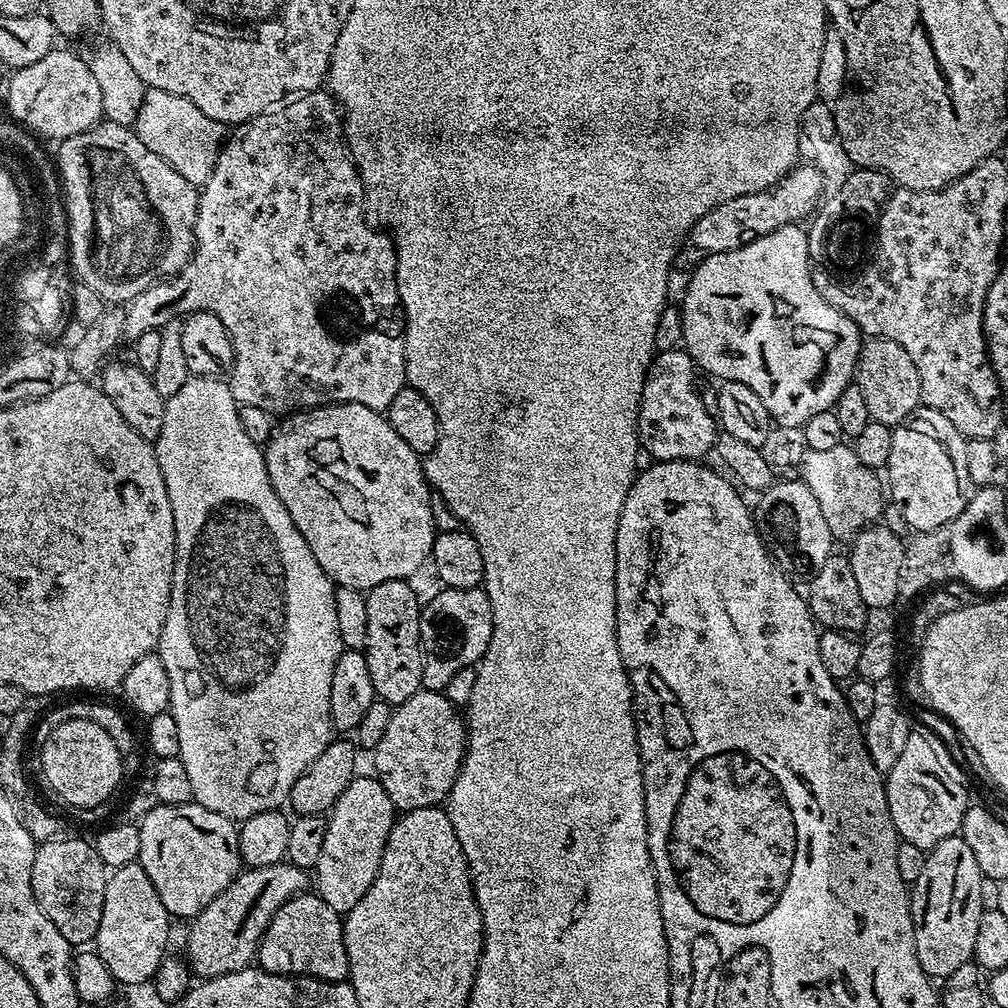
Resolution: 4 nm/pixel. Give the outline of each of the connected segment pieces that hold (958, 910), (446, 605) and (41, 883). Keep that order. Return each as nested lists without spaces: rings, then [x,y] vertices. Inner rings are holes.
[[[959,834],[938,842],[938,846],[931,848],[923,859],[924,865],[916,876],[916,885],[913,883],[910,888],[914,946],[918,962],[928,977],[947,978],[954,974],[954,970],[958,970],[958,966],[973,959],[974,937],[978,935],[978,918],[985,912],[982,906],[982,882],[985,878],[978,870],[978,862],[974,859],[970,846],[966,846]]]
[[[483,587],[470,590],[444,588],[440,600],[432,604],[432,613],[428,610],[420,614],[420,647],[424,649],[424,673],[422,685],[429,692],[443,692],[446,685],[464,668],[479,665],[480,659],[486,654],[492,637],[492,607]]]
[[[79,838],[36,845],[32,885],[38,906],[58,926],[62,938],[74,946],[88,946],[96,939],[102,918],[102,902],[109,873],[98,858],[95,847]]]

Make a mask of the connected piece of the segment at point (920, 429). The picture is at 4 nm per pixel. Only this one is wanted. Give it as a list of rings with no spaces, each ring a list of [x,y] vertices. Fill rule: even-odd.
[[[920,406],[911,416],[907,416],[901,424],[892,428],[890,438],[890,458],[886,469],[886,492],[891,503],[899,512],[901,519],[913,533],[929,532],[935,528],[941,528],[946,522],[958,518],[964,509],[966,499],[966,454],[964,453],[964,440],[960,433],[954,431],[950,422],[938,414],[938,410]]]

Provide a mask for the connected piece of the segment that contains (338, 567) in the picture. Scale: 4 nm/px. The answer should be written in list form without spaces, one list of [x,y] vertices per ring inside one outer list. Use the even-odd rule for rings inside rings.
[[[332,404],[317,407],[307,414],[293,415],[284,422],[285,424],[281,428],[279,425],[278,430],[273,431],[272,440],[263,449],[268,477],[274,486],[274,494],[278,494],[278,498],[282,502],[282,506],[286,506],[290,518],[294,518],[294,526],[298,526],[298,534],[302,534],[302,538],[306,538],[306,546],[310,546],[310,554],[314,554],[314,558],[318,558],[318,566],[322,566],[322,570],[331,578],[333,585],[367,593],[369,589],[384,582],[408,580],[423,564],[429,563],[432,547],[438,535],[434,526],[434,514],[430,510],[430,498],[434,492],[424,476],[421,457],[417,456],[414,450],[410,450],[410,446],[406,446],[406,442],[402,442],[402,438],[398,438],[396,431],[388,425],[387,419],[381,413],[361,404]]]

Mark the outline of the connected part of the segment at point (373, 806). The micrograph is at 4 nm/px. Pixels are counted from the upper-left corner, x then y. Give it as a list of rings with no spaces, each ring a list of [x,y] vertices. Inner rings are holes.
[[[357,775],[350,786],[342,790],[342,798],[338,798],[331,812],[327,813],[328,825],[326,836],[322,838],[322,854],[318,854],[314,869],[315,895],[320,896],[330,910],[347,914],[358,906],[362,894],[374,886],[374,878],[378,878],[378,866],[382,866],[382,854],[397,815],[398,810],[390,802],[390,794],[382,790],[375,775]]]

